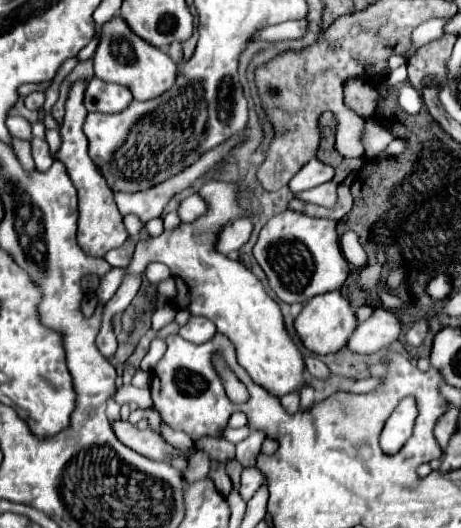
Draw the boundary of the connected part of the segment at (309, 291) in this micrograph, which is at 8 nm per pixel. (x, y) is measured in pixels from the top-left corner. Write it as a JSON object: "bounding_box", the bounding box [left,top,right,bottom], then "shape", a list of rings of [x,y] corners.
{"bounding_box":[254,209,350,305],"shape":[[[294,209],[282,211],[264,225],[254,245],[254,257],[264,269],[272,291],[288,305],[306,305],[316,295],[340,289],[350,273],[338,243],[336,221],[308,217]]]}

